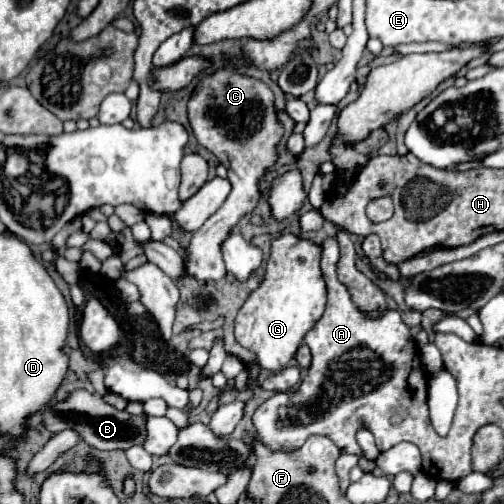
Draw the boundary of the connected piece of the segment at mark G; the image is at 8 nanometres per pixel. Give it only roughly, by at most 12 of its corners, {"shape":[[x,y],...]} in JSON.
{"shape":[[270,244],[236,316],[258,364],[288,366],[326,308],[322,246]]}

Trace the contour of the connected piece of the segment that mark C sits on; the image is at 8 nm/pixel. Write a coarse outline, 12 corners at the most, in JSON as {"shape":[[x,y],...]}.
{"shape":[[228,56],[196,84],[196,140],[232,192],[186,248],[186,276],[226,276],[222,240],[262,196],[284,126],[272,90]]}

